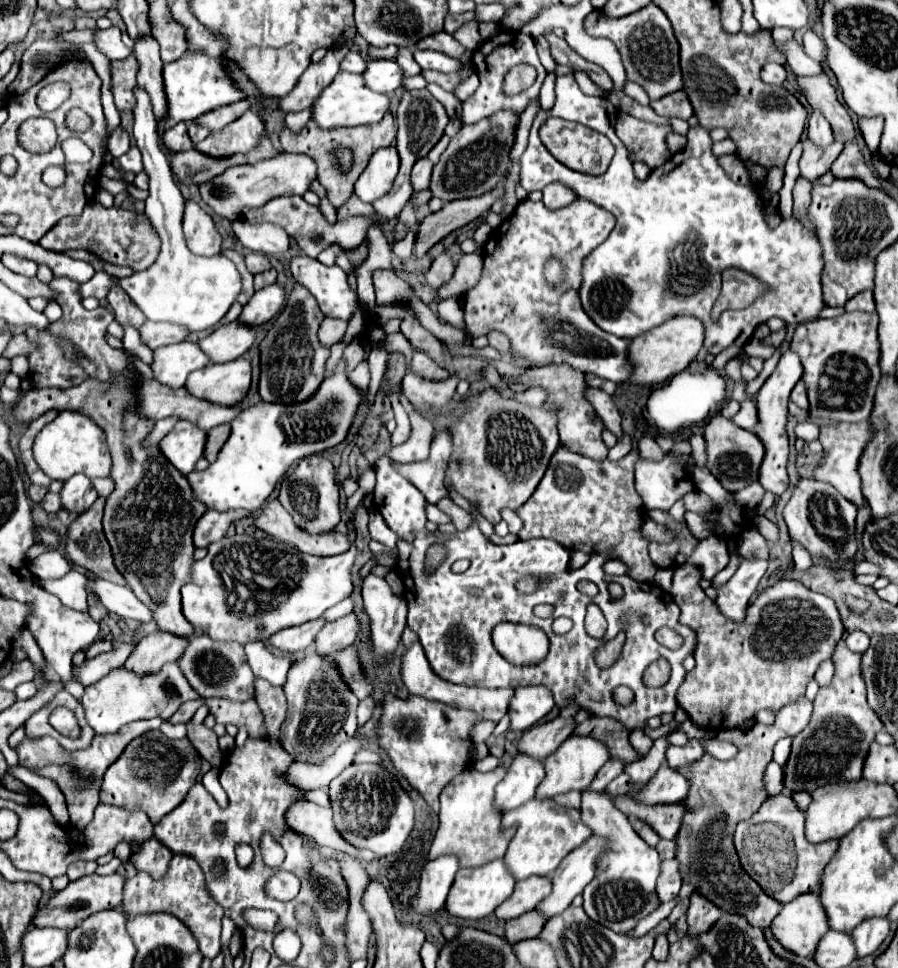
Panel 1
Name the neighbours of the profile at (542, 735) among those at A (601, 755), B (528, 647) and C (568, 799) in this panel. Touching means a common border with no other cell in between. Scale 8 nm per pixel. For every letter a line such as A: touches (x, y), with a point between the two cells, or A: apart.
A: touches (558, 746)
B: apart
C: apart

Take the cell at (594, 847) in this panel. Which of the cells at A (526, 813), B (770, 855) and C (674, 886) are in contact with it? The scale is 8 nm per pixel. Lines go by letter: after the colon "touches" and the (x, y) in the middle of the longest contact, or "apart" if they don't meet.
A: touches (566, 855)
B: apart
C: apart

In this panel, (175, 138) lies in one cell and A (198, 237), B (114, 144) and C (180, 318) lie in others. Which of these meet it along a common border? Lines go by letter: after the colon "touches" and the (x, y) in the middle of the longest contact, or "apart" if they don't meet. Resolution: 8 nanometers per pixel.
A: apart
B: apart
C: touches (160, 144)

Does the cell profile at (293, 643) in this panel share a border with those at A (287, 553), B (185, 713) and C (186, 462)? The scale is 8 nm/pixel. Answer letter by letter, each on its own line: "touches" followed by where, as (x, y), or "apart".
A: touches (293, 626)
B: apart
C: apart

